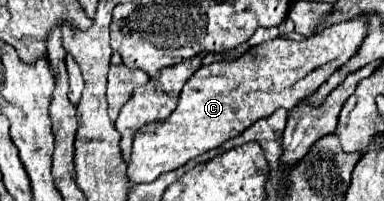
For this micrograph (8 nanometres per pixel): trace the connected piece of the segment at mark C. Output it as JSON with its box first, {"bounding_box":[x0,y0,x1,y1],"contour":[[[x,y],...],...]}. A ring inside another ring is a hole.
{"bounding_box":[127,16,367,184],"contour":[[[365,16],[339,22],[321,34],[301,42],[273,38],[249,48],[235,60],[221,60],[201,66],[183,86],[177,108],[165,118],[145,124],[133,138],[131,158],[127,162],[129,182],[143,184],[157,176],[181,168],[191,158],[219,148],[229,138],[243,134],[257,120],[271,116],[277,108],[291,110],[309,98],[337,68],[341,68],[359,50],[367,34]]]}

